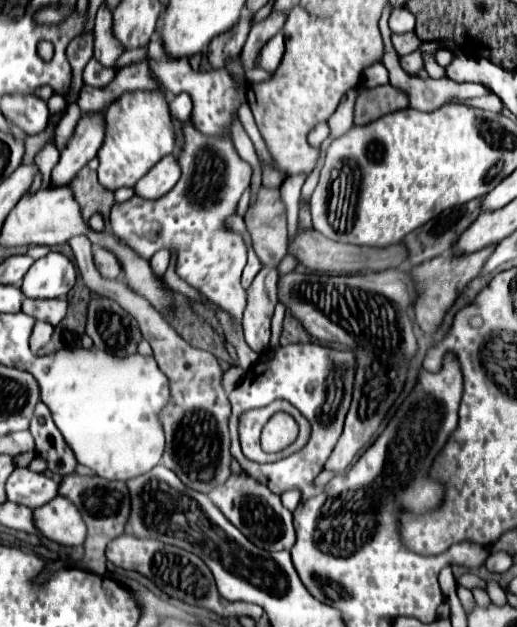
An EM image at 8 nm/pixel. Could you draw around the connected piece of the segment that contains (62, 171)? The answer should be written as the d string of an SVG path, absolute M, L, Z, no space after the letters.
M91 111L81 115L73 131L73 137L69 139L67 147L61 151L59 163L51 173L51 183L65 185L67 181L71 181L75 173L97 155L103 137L105 137L105 117L101 115L101 111Z

